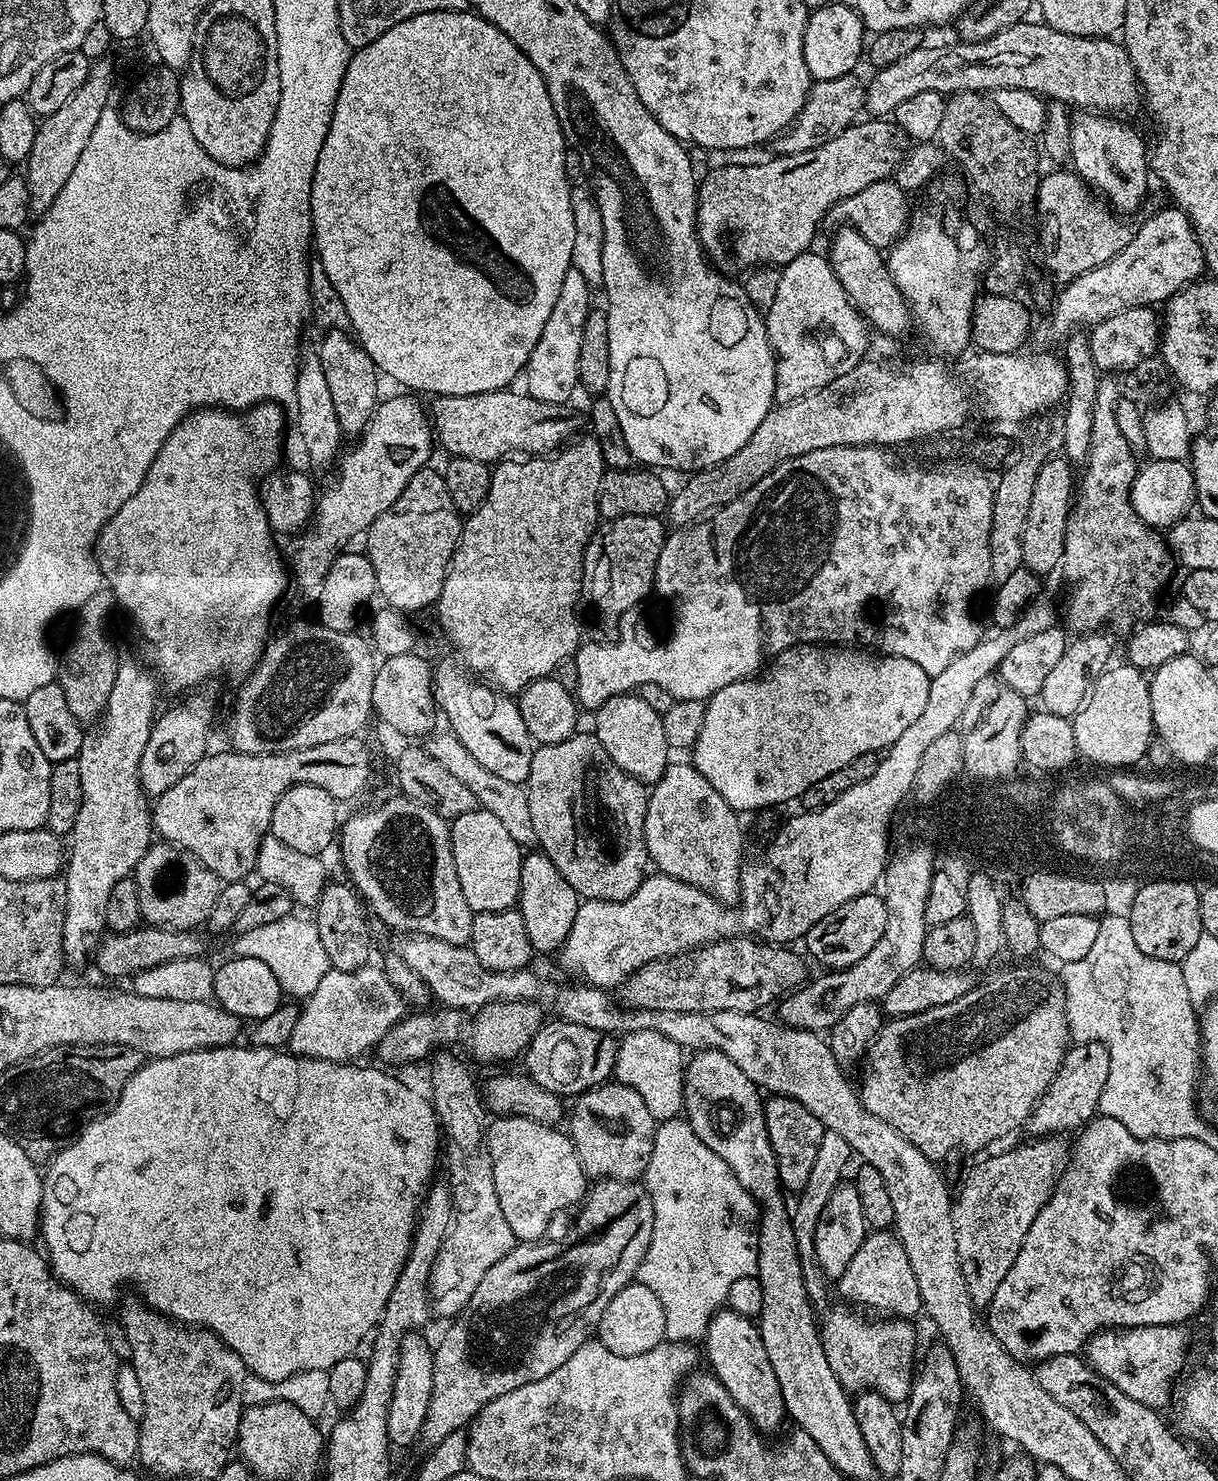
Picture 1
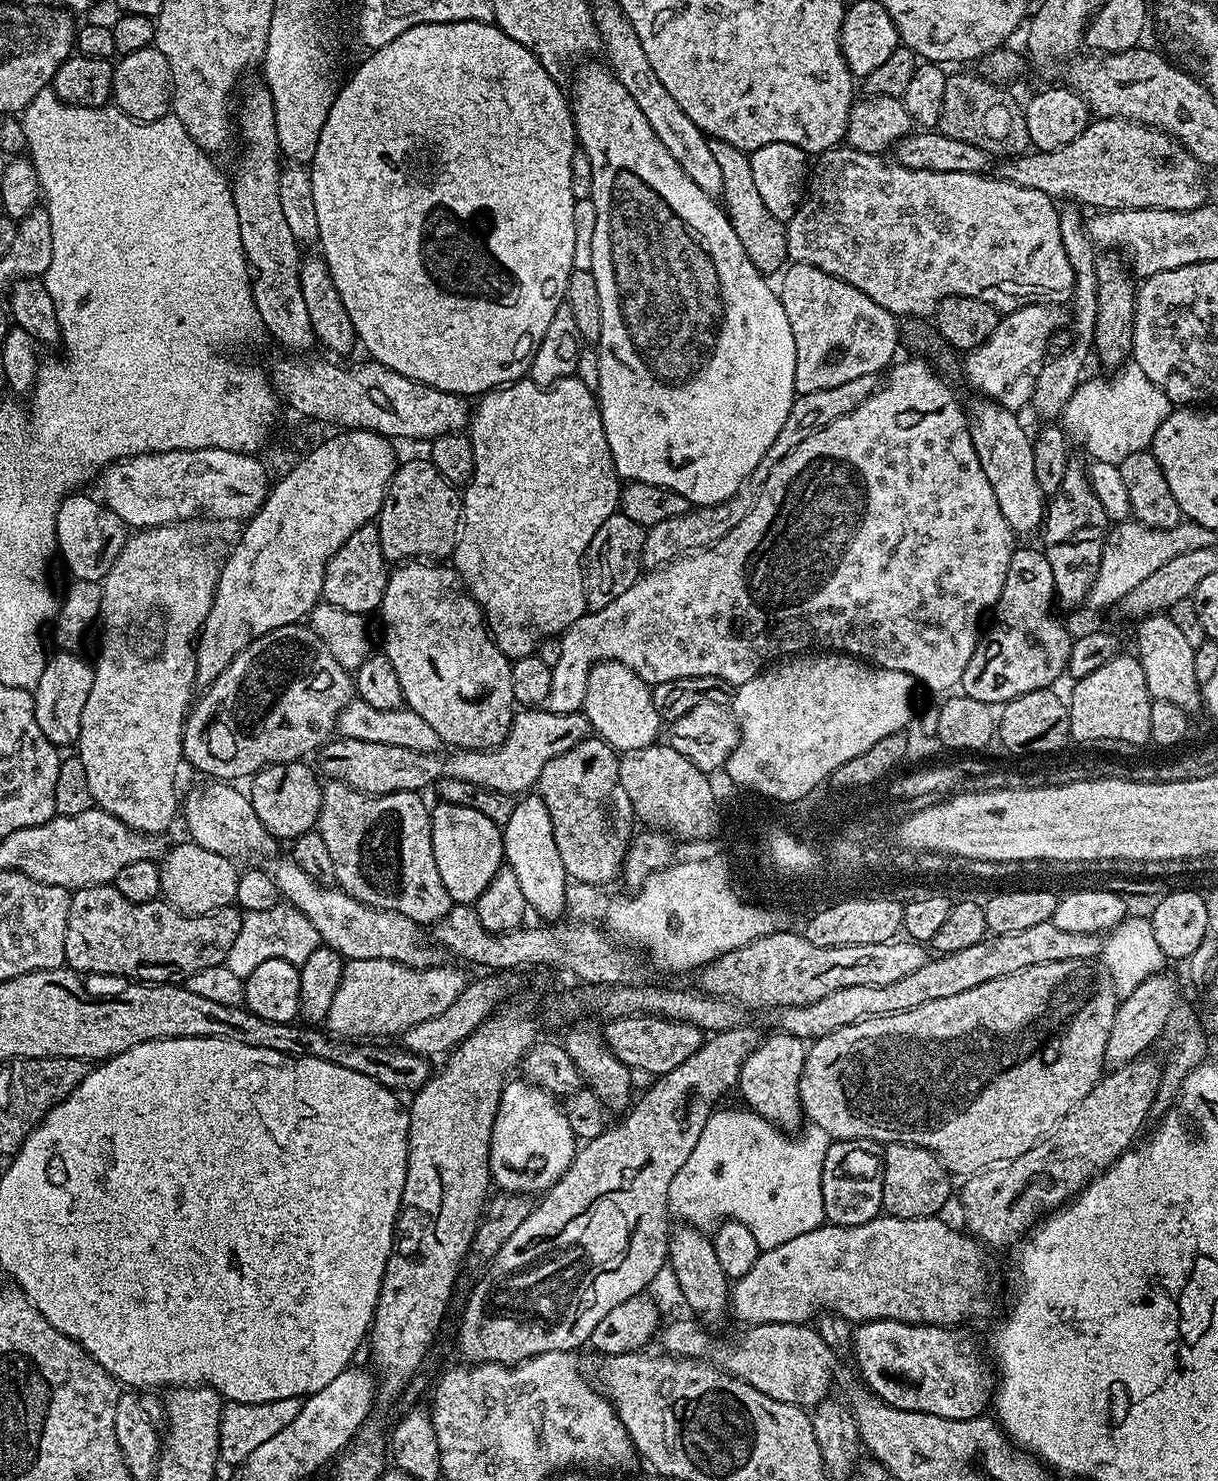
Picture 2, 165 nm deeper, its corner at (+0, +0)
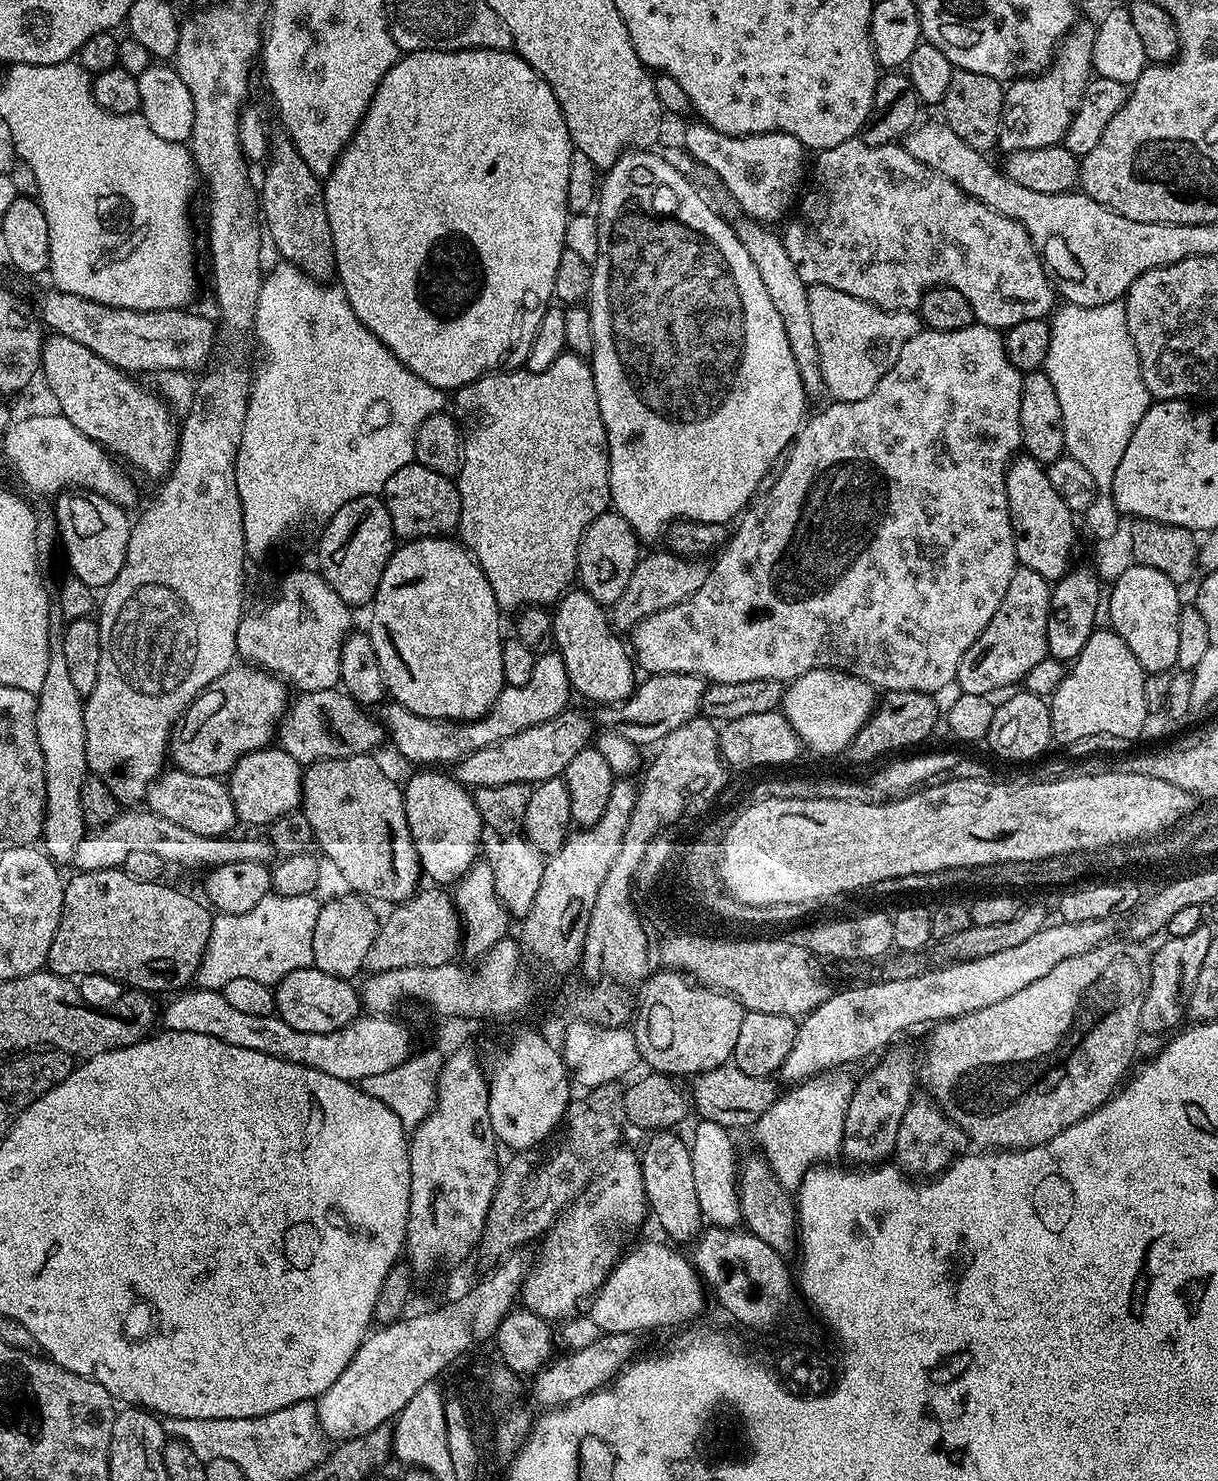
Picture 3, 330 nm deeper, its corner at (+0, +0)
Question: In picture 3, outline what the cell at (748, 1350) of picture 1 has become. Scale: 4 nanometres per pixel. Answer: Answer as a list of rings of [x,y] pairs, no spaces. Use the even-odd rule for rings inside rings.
[[[660,1130],[644,1144],[644,1152],[639,1153],[644,1198],[647,1207],[656,1215],[660,1228],[672,1240],[695,1241],[702,1231],[697,1191],[694,1190],[693,1163],[687,1143],[676,1137],[672,1130]]]

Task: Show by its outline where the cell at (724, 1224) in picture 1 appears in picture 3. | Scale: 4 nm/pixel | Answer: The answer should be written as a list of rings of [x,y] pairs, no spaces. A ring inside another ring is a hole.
[[[844,1070],[825,1073],[789,1087],[785,1096],[784,1093],[777,1095],[774,1106],[770,1106],[770,1110],[766,1110],[766,1114],[762,1114],[762,1118],[754,1126],[756,1140],[760,1143],[759,1151],[772,1168],[778,1182],[787,1190],[799,1189],[809,1170],[827,1161],[824,1160],[827,1156],[840,1152],[840,1144],[844,1140],[844,1119],[854,1087],[853,1077],[848,1077],[846,1073]]]

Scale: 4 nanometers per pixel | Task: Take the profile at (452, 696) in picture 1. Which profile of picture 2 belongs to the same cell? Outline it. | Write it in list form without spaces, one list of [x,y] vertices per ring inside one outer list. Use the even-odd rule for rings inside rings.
[[[404,562],[393,567],[388,573],[378,616],[384,619],[382,652],[390,666],[394,666],[394,674],[398,674],[398,686],[402,686],[407,708],[426,718],[440,741],[452,744],[448,746],[453,749],[497,748],[506,738],[514,719],[516,699],[510,686],[512,666],[493,642],[480,605],[460,581],[455,567],[444,562]]]

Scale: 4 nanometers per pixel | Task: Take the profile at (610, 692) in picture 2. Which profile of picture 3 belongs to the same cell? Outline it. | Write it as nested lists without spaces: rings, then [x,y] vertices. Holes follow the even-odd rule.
[[[569,590],[554,605],[552,625],[556,639],[554,648],[564,660],[575,695],[607,706],[623,702],[632,695],[638,684],[637,669],[629,645],[620,641],[623,639],[614,631],[605,605],[598,603],[586,591]]]

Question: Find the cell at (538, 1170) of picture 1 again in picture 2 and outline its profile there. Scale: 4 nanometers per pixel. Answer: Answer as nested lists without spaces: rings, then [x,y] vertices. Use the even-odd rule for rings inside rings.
[[[523,1078],[509,1079],[500,1095],[490,1138],[491,1183],[495,1187],[497,1184],[504,1194],[519,1194],[524,1198],[531,1197],[531,1192],[543,1194],[566,1174],[577,1151],[578,1137],[570,1130],[570,1122],[566,1122],[561,1101]]]

